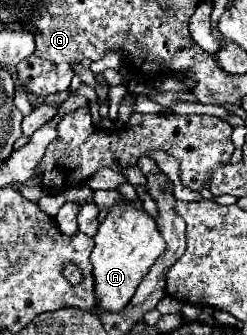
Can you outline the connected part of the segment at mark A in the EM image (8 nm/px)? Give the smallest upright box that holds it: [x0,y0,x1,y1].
[91,197,165,311]

